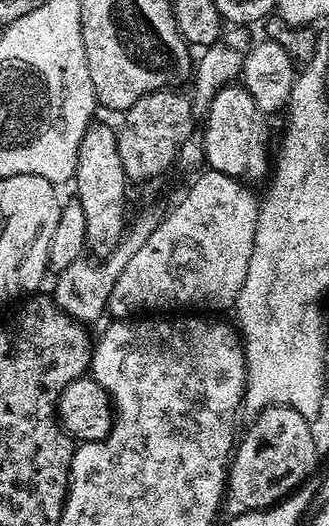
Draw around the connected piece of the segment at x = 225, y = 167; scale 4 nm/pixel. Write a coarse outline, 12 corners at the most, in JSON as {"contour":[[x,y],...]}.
{"contour":[[244,84],[205,117],[204,164],[254,183],[271,169],[266,114]]}

